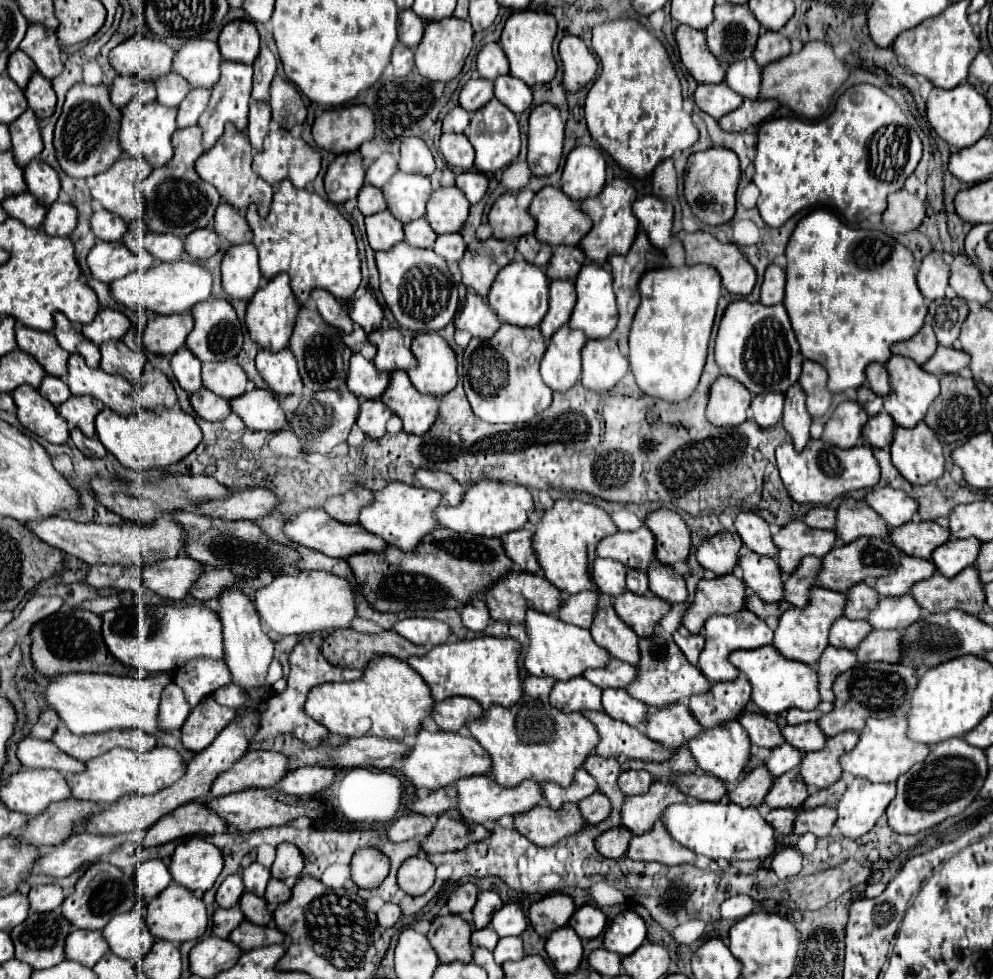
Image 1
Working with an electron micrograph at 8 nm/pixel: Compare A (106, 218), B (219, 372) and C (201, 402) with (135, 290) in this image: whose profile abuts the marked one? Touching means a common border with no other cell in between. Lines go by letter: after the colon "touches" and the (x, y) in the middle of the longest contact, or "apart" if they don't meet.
A: apart
B: apart
C: apart

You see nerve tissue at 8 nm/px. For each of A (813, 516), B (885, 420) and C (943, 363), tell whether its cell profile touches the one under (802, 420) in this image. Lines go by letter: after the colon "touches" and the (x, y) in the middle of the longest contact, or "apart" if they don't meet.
A: apart
B: apart
C: apart

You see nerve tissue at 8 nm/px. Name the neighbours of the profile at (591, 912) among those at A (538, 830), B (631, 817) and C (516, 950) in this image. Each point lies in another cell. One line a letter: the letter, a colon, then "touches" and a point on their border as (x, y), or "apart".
A: apart
B: apart
C: apart

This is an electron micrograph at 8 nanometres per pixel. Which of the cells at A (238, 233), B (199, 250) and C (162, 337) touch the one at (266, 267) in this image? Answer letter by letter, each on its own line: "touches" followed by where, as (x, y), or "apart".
A: touches (249, 227)
B: apart
C: apart

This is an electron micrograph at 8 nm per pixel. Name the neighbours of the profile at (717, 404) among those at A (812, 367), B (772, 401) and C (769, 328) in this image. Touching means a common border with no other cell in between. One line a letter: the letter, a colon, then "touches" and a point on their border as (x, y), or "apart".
A: apart
B: touches (750, 404)
C: touches (739, 382)

